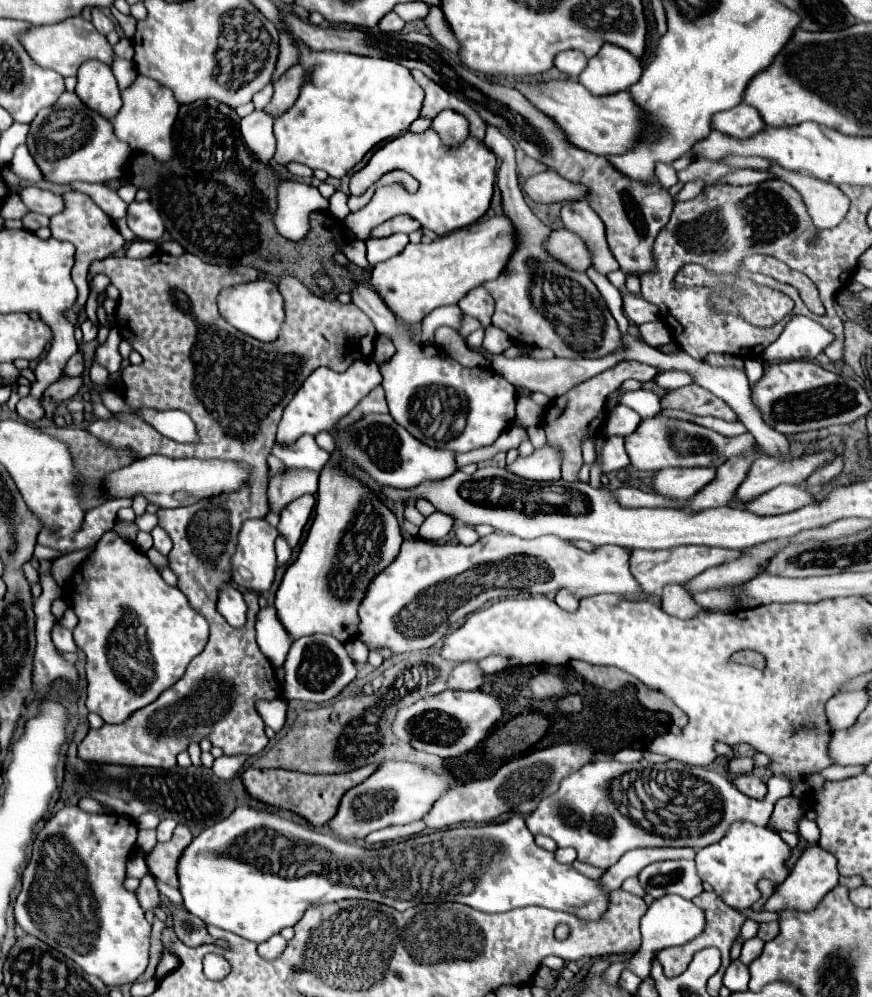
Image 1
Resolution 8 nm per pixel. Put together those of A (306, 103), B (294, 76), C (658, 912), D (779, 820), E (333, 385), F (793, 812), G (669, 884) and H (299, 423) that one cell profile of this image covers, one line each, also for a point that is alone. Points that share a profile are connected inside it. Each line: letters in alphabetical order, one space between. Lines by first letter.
A
B
C
D F
E H
G

